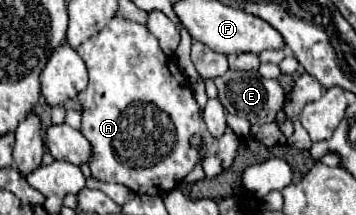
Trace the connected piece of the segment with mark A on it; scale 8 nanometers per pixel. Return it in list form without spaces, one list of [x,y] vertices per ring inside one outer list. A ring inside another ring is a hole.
[[[114,17],[96,37],[90,37],[86,43],[80,45],[80,57],[88,67],[90,83],[88,89],[82,91],[76,99],[84,107],[82,135],[92,145],[92,157],[88,165],[96,179],[104,183],[120,183],[134,193],[154,195],[160,191],[170,191],[178,187],[180,181],[184,181],[184,177],[200,159],[200,151],[190,147],[188,143],[188,139],[196,133],[204,137],[204,153],[218,153],[226,169],[232,165],[238,149],[238,137],[234,133],[226,133],[224,137],[214,139],[206,131],[194,93],[188,87],[176,59],[164,55],[158,39],[154,39],[144,25]]]

